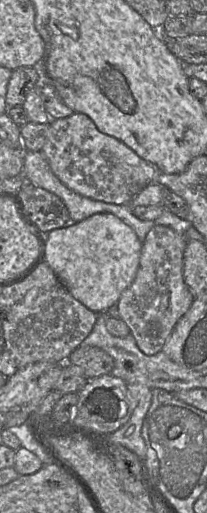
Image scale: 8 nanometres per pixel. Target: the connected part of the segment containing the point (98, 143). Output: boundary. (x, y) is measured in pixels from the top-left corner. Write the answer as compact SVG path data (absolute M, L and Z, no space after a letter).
M78 112L50 121L42 153L48 161L51 171L69 189L82 196L117 205L129 205L139 192L157 180L160 173L154 165L142 159L123 142L100 132L87 115Z

